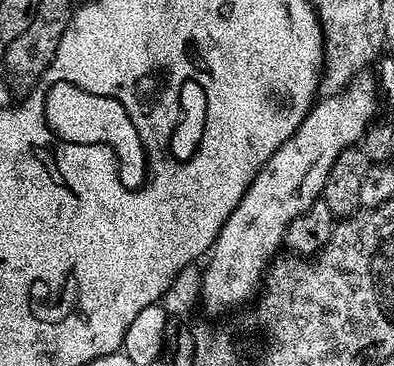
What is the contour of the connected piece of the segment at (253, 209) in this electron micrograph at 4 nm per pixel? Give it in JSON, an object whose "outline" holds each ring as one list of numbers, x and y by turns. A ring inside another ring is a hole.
{"outline":[[367,71,360,73,337,95,312,104,293,136,281,143,281,147,277,147,263,164,239,206,219,228,215,244,206,258,207,265,202,266,202,308,211,313,226,314,246,306,258,294,269,266,280,252,278,249,283,245,289,223,322,198,329,167,337,163,337,157,343,151,358,146,368,126,375,121,377,81,369,74]]}

